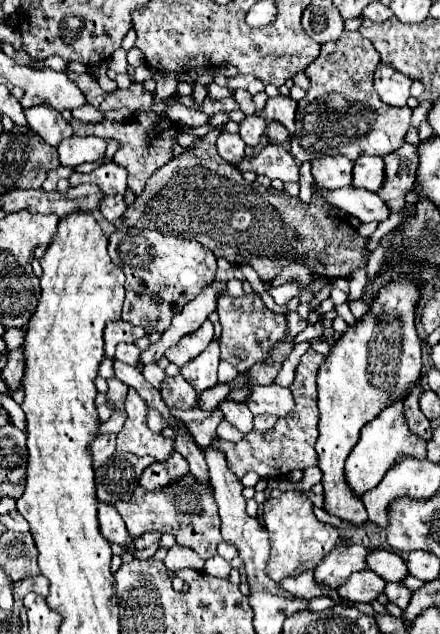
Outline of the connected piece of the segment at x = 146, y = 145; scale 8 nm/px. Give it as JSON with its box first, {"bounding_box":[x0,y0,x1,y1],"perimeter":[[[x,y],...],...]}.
{"bounding_box":[71,112,179,196],"perimeter":[[[149,112],[149,114],[135,114],[135,116],[133,116],[129,122],[125,122],[125,124],[121,124],[121,122],[117,122],[117,120],[103,120],[101,124],[87,124],[87,122],[81,122],[81,120],[75,120],[75,118],[73,118],[73,120],[71,120],[71,126],[73,126],[73,132],[75,132],[77,136],[101,136],[101,138],[105,138],[105,140],[115,138],[115,140],[121,142],[121,148],[119,148],[117,154],[113,156],[113,162],[129,170],[129,180],[127,180],[127,184],[129,184],[129,188],[131,188],[137,196],[139,196],[139,192],[143,192],[143,188],[145,188],[149,176],[151,176],[157,168],[161,168],[163,164],[167,164],[167,162],[173,158],[171,148],[175,146],[175,134],[179,132],[177,126],[175,126],[169,118],[165,118],[165,116],[161,116],[161,114],[153,114],[153,112]]]}

